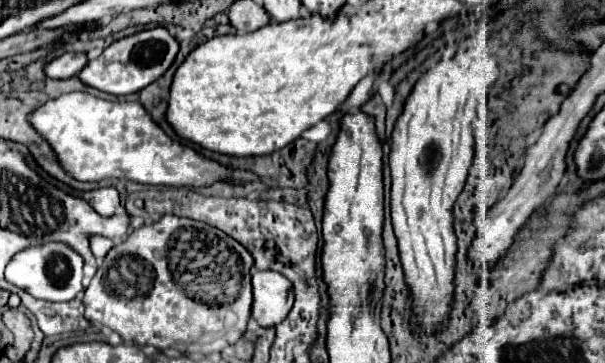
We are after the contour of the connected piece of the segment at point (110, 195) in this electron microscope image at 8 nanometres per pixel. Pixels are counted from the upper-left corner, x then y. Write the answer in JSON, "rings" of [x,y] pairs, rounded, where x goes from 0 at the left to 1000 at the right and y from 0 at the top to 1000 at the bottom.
{"rings":[[[170,515],[170,521],[157,521],[157,526],[147,526],[140,532],[140,548],[150,559],[150,570],[180,598],[190,587],[190,576],[197,570],[197,532],[190,515]]]}

